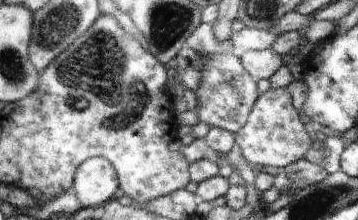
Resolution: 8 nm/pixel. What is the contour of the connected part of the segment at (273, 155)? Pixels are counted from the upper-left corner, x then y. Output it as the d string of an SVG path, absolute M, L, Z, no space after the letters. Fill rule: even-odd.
M272 87L266 92L259 94L254 107L248 114L244 127L235 133L234 145L240 148L244 159L254 168L272 165L272 167L280 167L282 169L282 167L304 158L304 155L310 151L310 148L316 146L310 139L306 127L300 120L297 109L292 105L290 91L286 88L274 89Z

